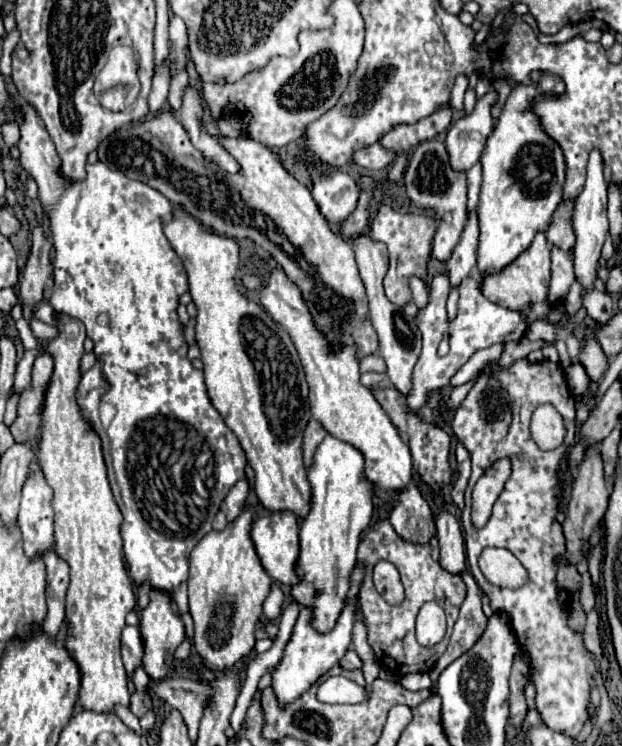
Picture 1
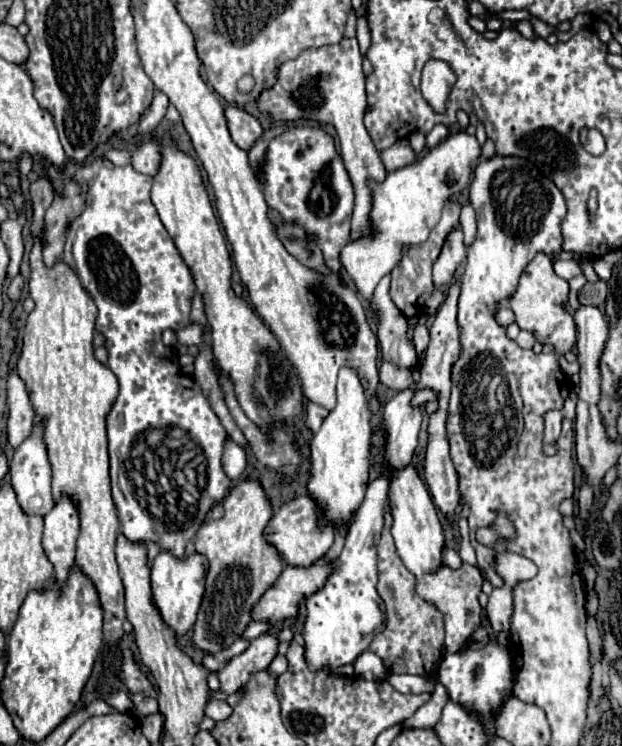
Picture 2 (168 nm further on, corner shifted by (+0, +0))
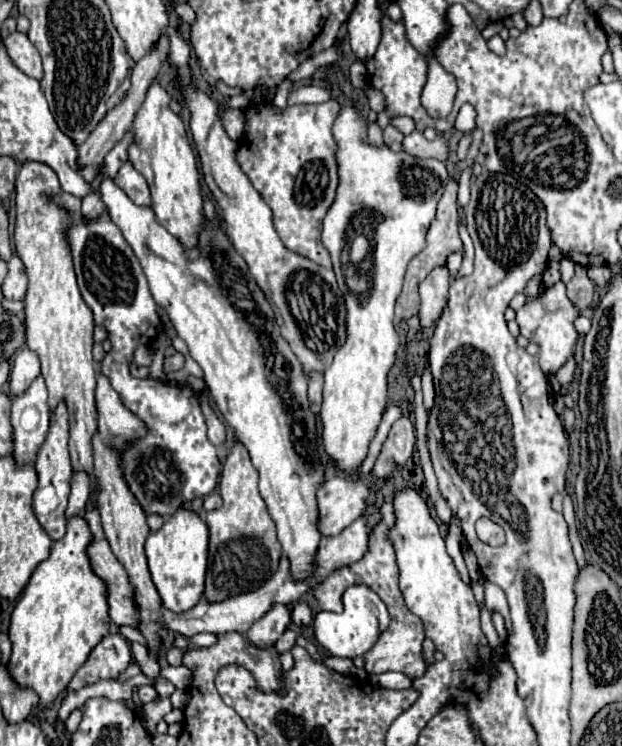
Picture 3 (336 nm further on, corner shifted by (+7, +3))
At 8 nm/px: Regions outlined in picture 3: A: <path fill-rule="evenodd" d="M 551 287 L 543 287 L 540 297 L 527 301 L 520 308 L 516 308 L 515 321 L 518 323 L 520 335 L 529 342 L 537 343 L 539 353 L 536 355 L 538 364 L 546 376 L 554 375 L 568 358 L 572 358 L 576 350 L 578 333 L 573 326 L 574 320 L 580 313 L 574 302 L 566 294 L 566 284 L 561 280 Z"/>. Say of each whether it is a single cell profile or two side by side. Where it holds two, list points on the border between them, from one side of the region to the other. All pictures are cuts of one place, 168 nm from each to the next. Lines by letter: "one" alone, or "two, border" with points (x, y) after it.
A: one

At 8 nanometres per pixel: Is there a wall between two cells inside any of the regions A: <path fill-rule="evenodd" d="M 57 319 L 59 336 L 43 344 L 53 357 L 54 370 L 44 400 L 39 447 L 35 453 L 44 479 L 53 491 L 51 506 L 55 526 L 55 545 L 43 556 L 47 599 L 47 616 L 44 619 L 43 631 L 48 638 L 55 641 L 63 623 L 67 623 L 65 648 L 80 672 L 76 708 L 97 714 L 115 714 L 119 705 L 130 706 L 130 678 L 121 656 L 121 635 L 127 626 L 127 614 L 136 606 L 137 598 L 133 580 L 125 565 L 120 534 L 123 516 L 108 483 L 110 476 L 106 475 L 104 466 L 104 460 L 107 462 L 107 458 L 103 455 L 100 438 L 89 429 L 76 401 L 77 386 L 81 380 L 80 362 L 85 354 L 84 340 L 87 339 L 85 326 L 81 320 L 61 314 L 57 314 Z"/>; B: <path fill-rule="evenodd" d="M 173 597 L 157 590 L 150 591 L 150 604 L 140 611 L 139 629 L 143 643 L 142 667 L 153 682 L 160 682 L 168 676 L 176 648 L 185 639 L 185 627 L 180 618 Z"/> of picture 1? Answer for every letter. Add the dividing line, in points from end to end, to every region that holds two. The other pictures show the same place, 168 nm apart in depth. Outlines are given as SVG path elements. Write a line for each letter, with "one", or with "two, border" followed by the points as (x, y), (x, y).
A: two, border (55, 545), (55, 553), (68, 567), (68, 584), (64, 598), (65, 622)
B: one

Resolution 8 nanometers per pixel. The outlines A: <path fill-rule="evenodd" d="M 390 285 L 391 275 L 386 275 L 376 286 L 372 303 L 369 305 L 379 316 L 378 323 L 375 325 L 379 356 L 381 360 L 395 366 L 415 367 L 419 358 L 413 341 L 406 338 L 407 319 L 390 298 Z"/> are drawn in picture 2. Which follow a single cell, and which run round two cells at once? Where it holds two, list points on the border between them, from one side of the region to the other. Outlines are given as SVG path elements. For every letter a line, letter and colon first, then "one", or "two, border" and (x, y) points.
A: one

